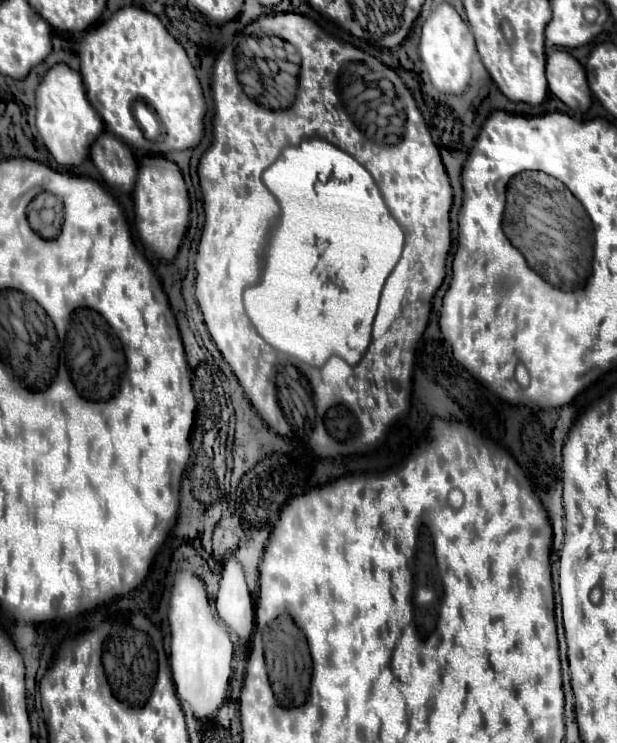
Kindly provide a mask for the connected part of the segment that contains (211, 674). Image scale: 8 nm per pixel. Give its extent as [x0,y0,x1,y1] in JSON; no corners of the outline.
[169,571,233,723]

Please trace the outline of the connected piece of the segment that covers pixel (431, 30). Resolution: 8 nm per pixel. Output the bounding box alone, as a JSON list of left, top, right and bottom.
[419,5,475,95]

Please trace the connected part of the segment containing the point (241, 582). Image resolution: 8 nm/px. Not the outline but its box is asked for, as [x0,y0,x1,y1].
[217,557,255,643]

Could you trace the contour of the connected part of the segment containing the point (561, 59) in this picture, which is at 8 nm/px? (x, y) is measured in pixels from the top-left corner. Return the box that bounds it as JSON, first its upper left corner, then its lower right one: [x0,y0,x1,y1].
[547,51,591,111]

